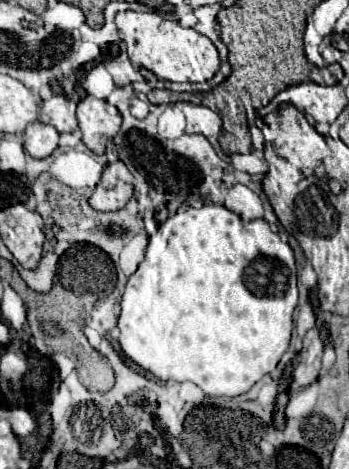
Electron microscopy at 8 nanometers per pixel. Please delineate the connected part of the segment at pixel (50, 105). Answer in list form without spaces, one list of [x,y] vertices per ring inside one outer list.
[[[55,94],[53,98],[41,102],[39,108],[39,120],[45,124],[55,126],[61,134],[63,132],[75,132],[77,130],[77,118],[75,118],[75,102]]]

